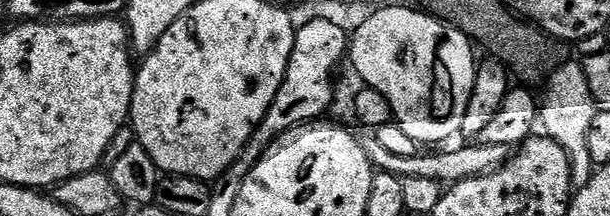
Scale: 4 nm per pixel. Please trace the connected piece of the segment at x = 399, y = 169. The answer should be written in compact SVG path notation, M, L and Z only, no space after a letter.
M365 131L360 134L359 140L367 155L373 161L374 166L382 173L390 173L402 179L414 177L415 179L435 179L442 186L452 187L458 181L468 177L477 177L480 173L491 173L505 164L511 156L510 146L507 145L483 145L480 143L465 143L462 149L453 149L450 153L437 153L441 151L419 151L415 155L394 155L383 147L380 136Z

